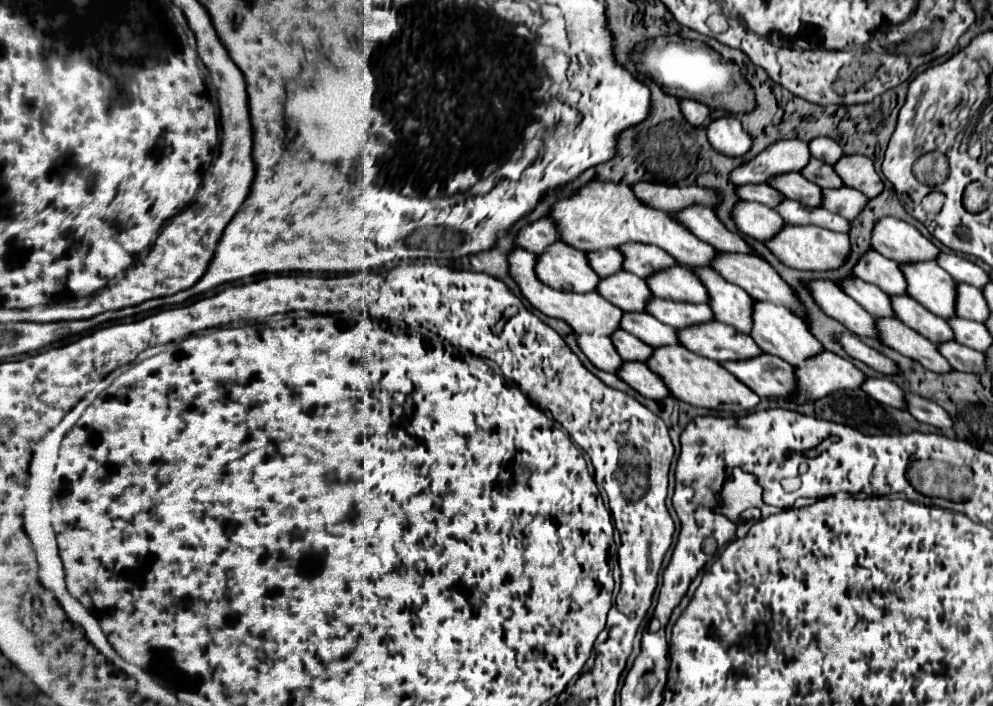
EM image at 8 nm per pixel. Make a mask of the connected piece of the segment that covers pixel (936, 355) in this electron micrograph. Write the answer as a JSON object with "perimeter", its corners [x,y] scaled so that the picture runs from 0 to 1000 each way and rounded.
{"perimeter":[[[884,453],[884,467],[888,470],[888,487],[918,510],[924,510],[931,521],[943,530],[955,530],[961,524],[957,513],[947,501],[943,487],[939,487],[935,479],[914,465],[906,453]]]}

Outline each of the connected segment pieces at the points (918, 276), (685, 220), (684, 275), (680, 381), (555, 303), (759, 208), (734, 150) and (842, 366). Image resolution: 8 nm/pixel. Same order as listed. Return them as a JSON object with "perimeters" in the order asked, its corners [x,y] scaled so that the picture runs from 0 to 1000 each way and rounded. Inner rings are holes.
{"perimeters":[[[[941,368],[910,374],[906,377],[912,385],[912,399],[916,408],[916,419],[933,433],[937,442],[957,453],[963,448],[963,422],[965,422],[965,399],[955,391]]],[[[693,295],[691,300],[683,300],[677,306],[683,306],[683,312],[687,312],[687,317],[691,317],[691,323],[695,323],[695,329],[701,329],[701,334],[705,340],[711,340],[725,357],[763,363],[759,357],[759,351],[745,331],[735,329],[723,312],[723,306],[719,300],[715,300],[715,295]]],[[[685,377],[673,380],[671,385],[659,388],[653,397],[653,402],[661,422],[697,428],[697,431],[713,431],[715,428],[713,408],[693,380],[685,380]]],[[[679,490],[679,493],[661,493],[659,504],[653,510],[653,518],[659,521],[659,527],[665,527],[665,533],[675,544],[675,555],[679,555],[679,564],[689,567],[697,575],[733,584],[733,586],[749,586],[763,575],[765,564],[759,558],[751,544],[747,544],[739,530],[735,530],[727,516],[699,504],[693,493]]],[[[520,351],[514,360],[514,388],[522,399],[526,416],[536,428],[536,433],[540,433],[550,448],[570,453],[578,465],[578,470],[584,470],[584,473],[616,476],[624,465],[624,453],[626,453],[626,445],[628,445],[624,436],[614,431],[602,414],[596,414],[596,416],[576,416],[576,414],[562,414],[562,411],[550,408],[550,402],[546,402],[542,397],[540,385],[538,385],[540,368],[542,368],[542,363],[538,357],[530,357],[528,351]]],[[[745,286],[737,303],[743,326],[765,343],[779,337],[792,317],[781,297],[771,295],[763,286]]],[[[741,164],[719,167],[711,181],[715,204],[731,221],[749,221],[759,207],[759,195],[747,181]]],[[[828,499],[828,504],[812,510],[812,516],[802,524],[804,538],[808,538],[808,550],[816,550],[824,564],[836,561],[842,552],[864,552],[872,541],[872,530],[868,524],[838,499]]]]}

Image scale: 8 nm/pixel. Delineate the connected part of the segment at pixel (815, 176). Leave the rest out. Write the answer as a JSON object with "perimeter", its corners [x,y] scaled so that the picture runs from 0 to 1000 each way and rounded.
{"perimeter":[[[816,227],[816,232],[812,235],[812,244],[808,244],[814,255],[820,255],[820,261],[824,261],[826,266],[848,266],[850,258],[848,252],[842,246],[840,235],[828,229],[828,227]]]}

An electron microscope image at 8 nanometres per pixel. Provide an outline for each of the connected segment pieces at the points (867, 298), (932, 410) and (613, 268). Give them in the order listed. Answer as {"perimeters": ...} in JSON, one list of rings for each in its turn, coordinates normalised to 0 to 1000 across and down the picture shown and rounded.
{"perimeters":[[[[858,394],[858,397],[848,397],[846,408],[860,425],[864,425],[864,431],[868,431],[878,448],[882,450],[902,450],[900,439],[898,439],[898,425],[892,414],[888,414],[884,405],[874,402],[866,394]]],[[[914,561],[914,567],[916,567],[914,584],[924,598],[931,598],[931,601],[937,601],[937,603],[943,603],[949,609],[957,609],[961,603],[959,589],[955,584],[951,584],[951,578],[941,572],[939,567],[933,567],[928,561]]],[[[610,351],[606,357],[592,357],[592,363],[594,374],[598,374],[598,385],[602,385],[602,391],[606,394],[624,385],[628,374],[628,360],[618,351]]]]}

